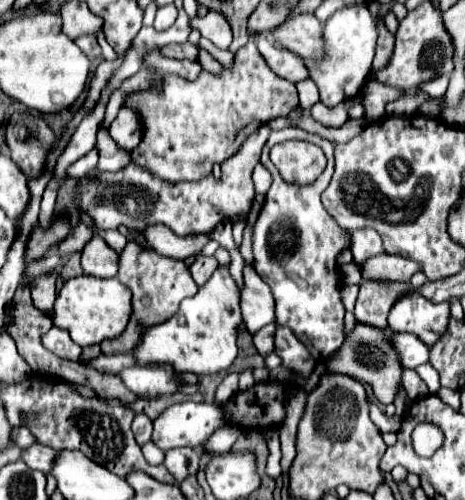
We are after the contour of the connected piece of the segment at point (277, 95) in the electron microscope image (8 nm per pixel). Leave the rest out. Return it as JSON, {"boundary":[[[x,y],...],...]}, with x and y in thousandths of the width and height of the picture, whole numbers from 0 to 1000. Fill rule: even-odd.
{"boundary":[[[535,78],[535,86],[505,106],[501,142],[480,142],[475,154],[458,154],[454,146],[437,142],[424,162],[389,162],[385,154],[355,154],[351,186],[316,182],[303,190],[286,190],[273,198],[273,210],[295,214],[312,234],[308,282],[282,306],[282,322],[303,334],[320,334],[325,346],[333,346],[346,358],[381,366],[381,362],[424,362],[424,354],[449,350],[462,326],[480,326],[501,306],[510,306],[510,298],[518,294],[518,286],[535,266],[544,266],[587,234],[626,226],[643,210],[643,198],[634,170],[596,154],[570,130],[570,118],[553,106],[548,82]]]}

